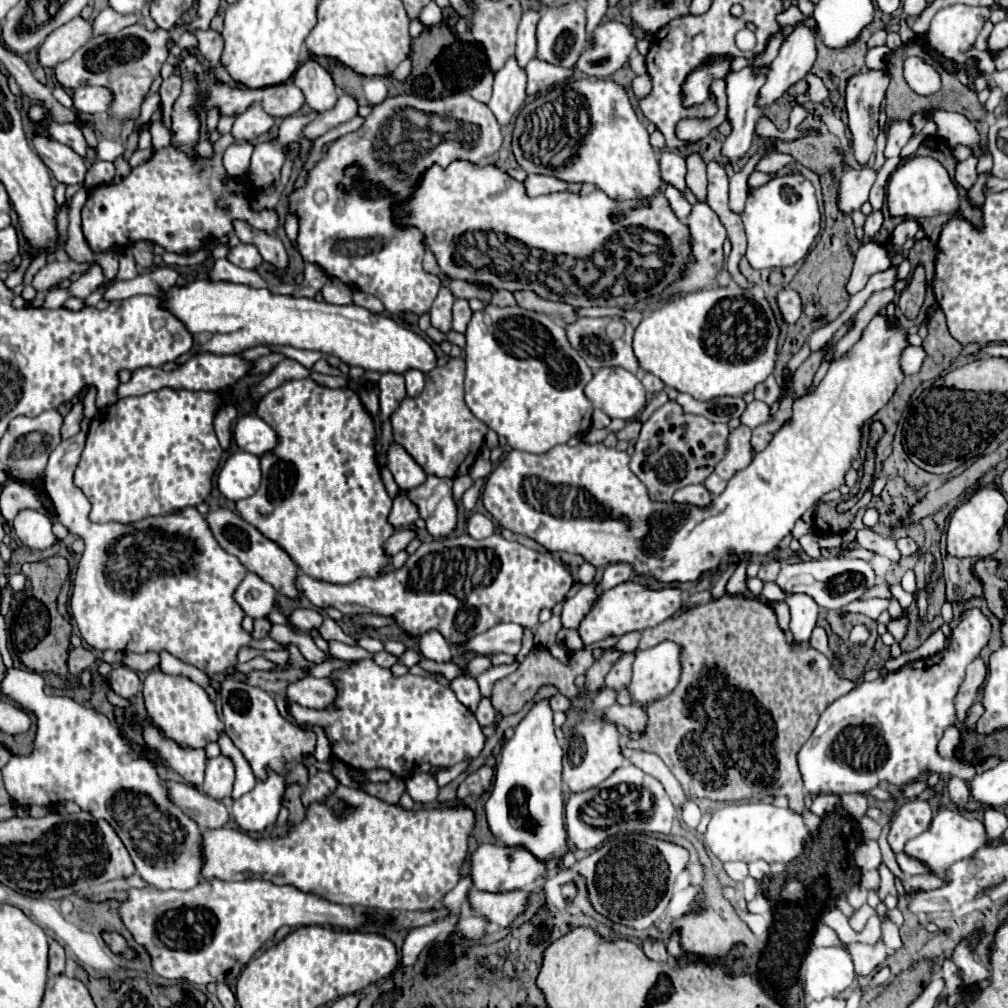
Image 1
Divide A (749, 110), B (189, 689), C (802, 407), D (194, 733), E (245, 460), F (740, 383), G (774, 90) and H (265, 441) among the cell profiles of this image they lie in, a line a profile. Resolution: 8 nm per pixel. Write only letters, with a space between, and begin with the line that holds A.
A
B D
C
E
F
G
H

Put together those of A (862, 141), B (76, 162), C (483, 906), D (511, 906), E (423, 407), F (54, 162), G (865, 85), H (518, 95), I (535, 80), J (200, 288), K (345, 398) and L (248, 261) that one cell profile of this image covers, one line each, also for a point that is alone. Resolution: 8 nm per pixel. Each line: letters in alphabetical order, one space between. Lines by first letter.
A G
B F
C D
E
H
I
J
K
L

